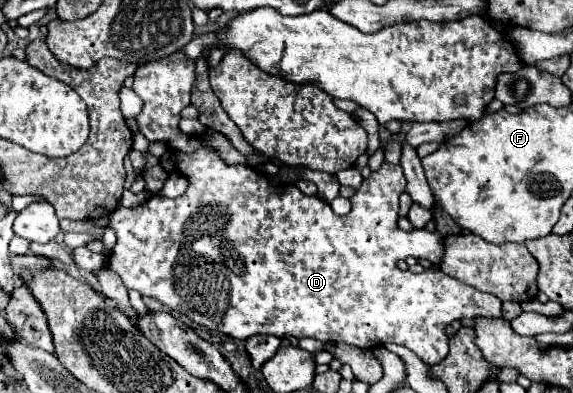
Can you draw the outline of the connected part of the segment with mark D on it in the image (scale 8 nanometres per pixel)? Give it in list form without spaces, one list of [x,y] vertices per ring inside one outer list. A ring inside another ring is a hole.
[[[177,51],[173,55],[167,55],[163,59],[151,61],[147,65],[141,65],[139,71],[135,73],[135,83],[133,83],[133,91],[143,99],[143,111],[137,117],[139,123],[139,131],[153,143],[153,141],[163,141],[167,143],[169,149],[179,151],[179,155],[183,155],[183,159],[179,159],[179,171],[189,179],[189,187],[187,191],[177,197],[177,199],[169,199],[169,197],[161,197],[161,195],[153,195],[151,199],[147,199],[143,205],[135,207],[135,209],[125,209],[119,207],[111,217],[109,217],[109,227],[115,231],[117,235],[117,243],[111,251],[109,257],[109,269],[113,273],[117,273],[123,281],[123,285],[127,287],[127,291],[139,291],[143,297],[151,297],[161,301],[163,305],[167,305],[173,311],[179,311],[181,315],[189,317],[193,323],[197,325],[205,325],[209,331],[213,333],[221,333],[227,335],[231,339],[239,339],[245,341],[251,335],[257,333],[265,333],[265,335],[275,335],[275,337],[311,337],[317,339],[321,343],[347,343],[353,347],[361,347],[361,349],[371,349],[375,345],[383,345],[383,343],[397,343],[403,345],[407,349],[411,349],[423,363],[427,365],[435,365],[439,363],[445,355],[447,355],[447,333],[445,327],[453,321],[461,321],[461,319],[473,319],[473,317],[501,317],[501,299],[497,299],[495,295],[477,291],[469,285],[463,285],[443,273],[405,273],[397,267],[397,261],[407,259],[407,257],[431,257],[431,255],[443,255],[444,253],[444,236],[435,231],[427,231],[427,229],[415,229],[411,233],[399,229],[397,221],[399,221],[399,195],[405,191],[405,177],[401,171],[401,165],[393,165],[393,163],[383,163],[377,171],[373,171],[367,179],[363,179],[361,187],[357,189],[357,193],[351,197],[351,211],[343,217],[337,217],[329,203],[323,201],[321,197],[309,197],[303,195],[295,185],[291,183],[279,183],[279,185],[269,185],[265,181],[265,175],[259,171],[253,171],[249,167],[243,165],[225,165],[219,157],[219,153],[203,147],[203,143],[199,141],[199,137],[189,137],[185,133],[179,131],[177,123],[181,119],[181,109],[185,109],[189,105],[189,95],[191,95],[191,87],[195,81],[195,61],[189,59],[183,51]],[[213,217],[225,217],[225,227],[219,229],[217,233],[213,233]]]

